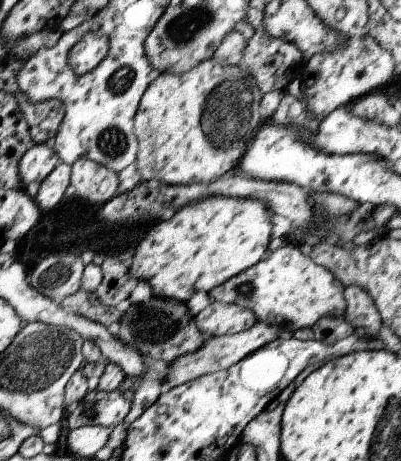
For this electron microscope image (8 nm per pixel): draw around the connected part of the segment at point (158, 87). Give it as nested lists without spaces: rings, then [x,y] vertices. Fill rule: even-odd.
[[[215,57],[202,61],[182,75],[155,74],[134,116],[134,133],[138,141],[136,167],[143,182],[157,179],[171,186],[180,186],[210,183],[222,177],[226,171],[238,165],[250,142],[261,129],[262,98],[263,93],[248,71],[240,69],[238,64],[230,65],[226,60]]]

